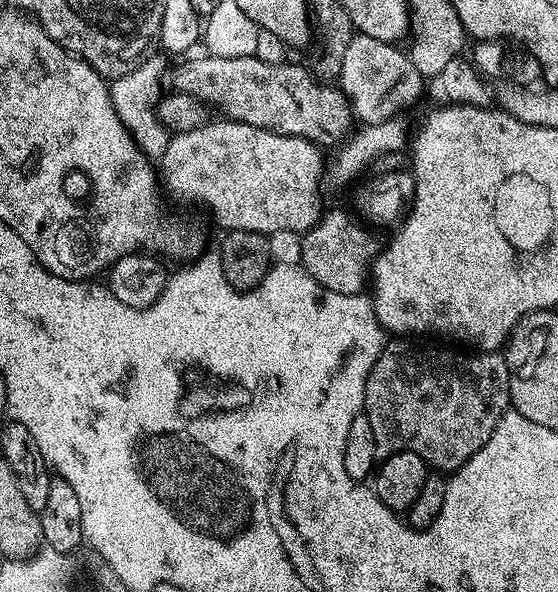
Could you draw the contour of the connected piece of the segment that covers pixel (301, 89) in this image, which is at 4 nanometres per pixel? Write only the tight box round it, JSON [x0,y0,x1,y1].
[170,55,354,148]

